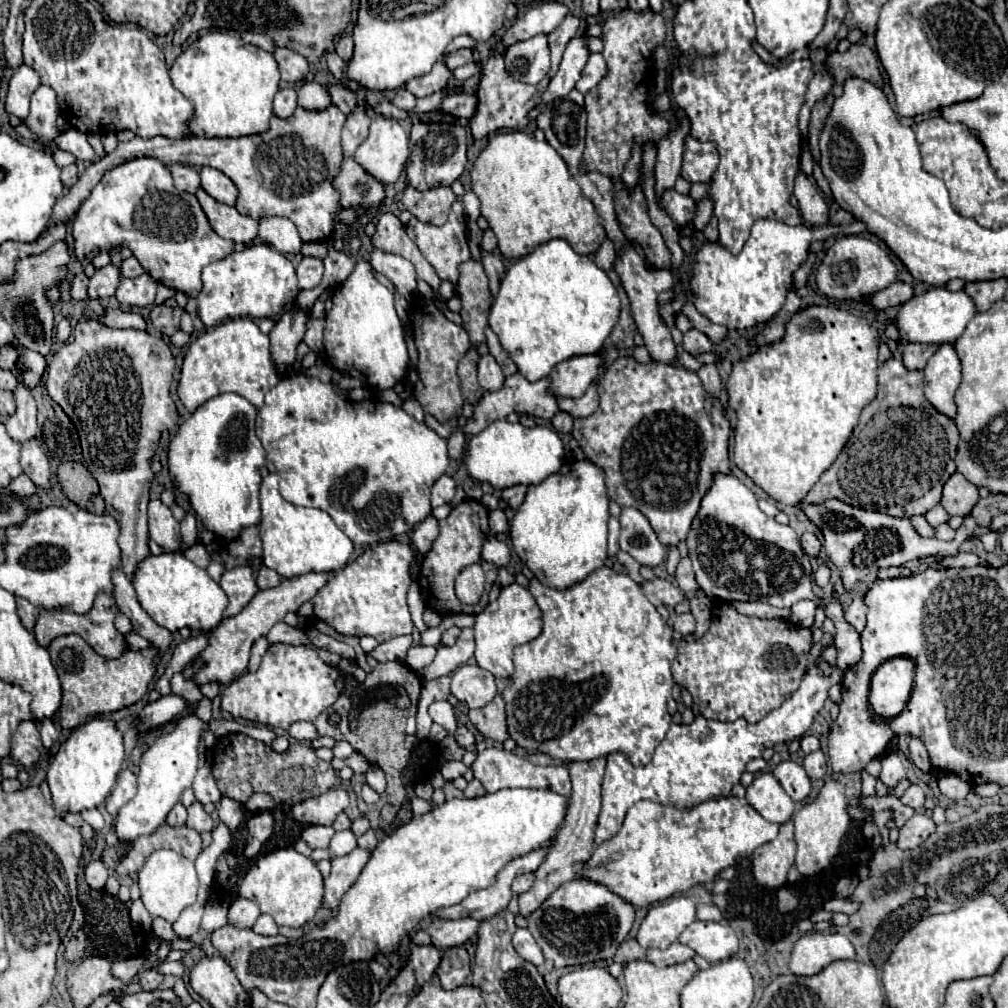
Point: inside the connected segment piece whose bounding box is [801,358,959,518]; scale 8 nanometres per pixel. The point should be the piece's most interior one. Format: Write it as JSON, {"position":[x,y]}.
{"position":[898,467]}

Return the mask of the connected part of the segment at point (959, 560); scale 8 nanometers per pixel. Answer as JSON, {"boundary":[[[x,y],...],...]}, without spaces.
{"boundary":[[[959,552],[955,556],[943,556],[939,560],[939,566],[943,566],[943,568],[965,568],[965,566],[975,566],[975,564],[987,564],[987,562],[983,562],[979,556],[967,554],[967,552]]]}

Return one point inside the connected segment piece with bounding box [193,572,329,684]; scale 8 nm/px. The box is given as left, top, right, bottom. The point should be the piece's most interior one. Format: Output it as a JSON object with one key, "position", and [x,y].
{"position":[226,657]}

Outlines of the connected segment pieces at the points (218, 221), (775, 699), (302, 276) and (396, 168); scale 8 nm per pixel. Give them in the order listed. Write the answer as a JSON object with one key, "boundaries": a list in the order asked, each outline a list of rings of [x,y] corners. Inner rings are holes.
{"boundaries":[[[[199,188],[195,196],[209,218],[211,228],[221,238],[249,244],[257,236],[257,220],[253,220],[251,216],[243,216],[237,212],[237,208],[213,200],[203,188]]],[[[721,602],[713,606],[713,622],[703,638],[695,642],[675,642],[675,646],[679,648],[679,656],[673,662],[673,680],[691,692],[695,706],[699,706],[699,712],[705,718],[719,722],[735,722],[737,718],[745,718],[747,722],[757,722],[771,710],[779,708],[783,700],[787,700],[799,688],[799,682],[803,680],[807,670],[809,650],[812,647],[811,637],[811,628],[797,628],[785,620],[741,616],[733,606]]],[[[303,258],[297,266],[297,278],[301,290],[311,290],[319,286],[323,278],[323,262],[317,258]]],[[[377,116],[367,140],[357,148],[355,160],[383,184],[393,184],[409,158],[409,134],[393,118]]]]}

